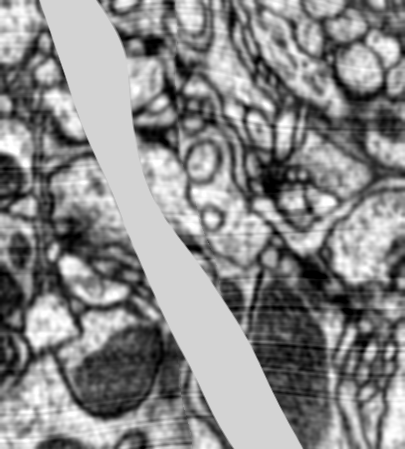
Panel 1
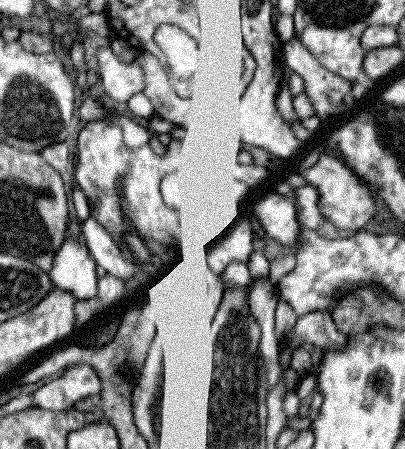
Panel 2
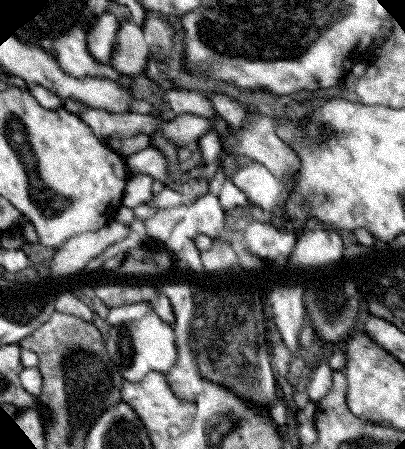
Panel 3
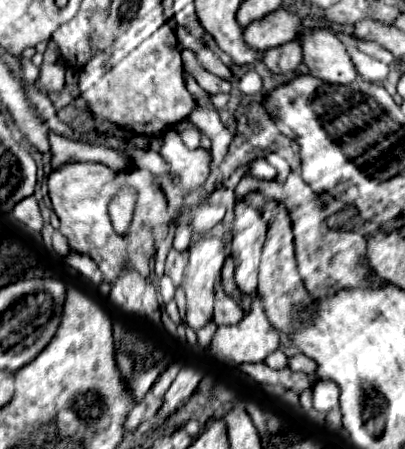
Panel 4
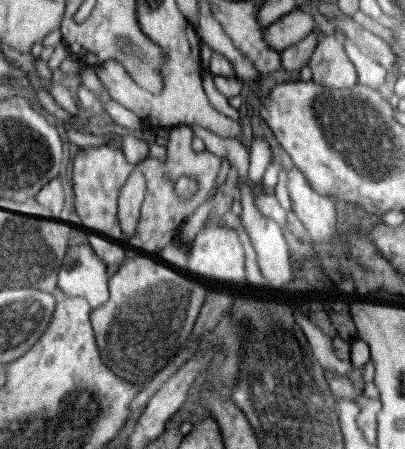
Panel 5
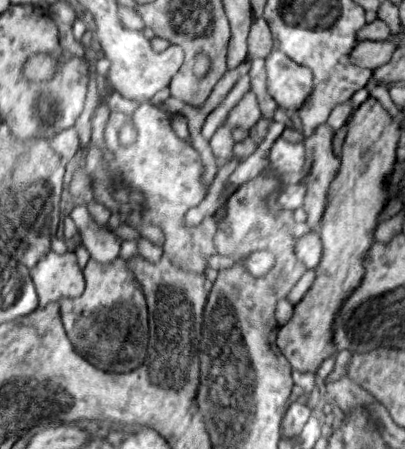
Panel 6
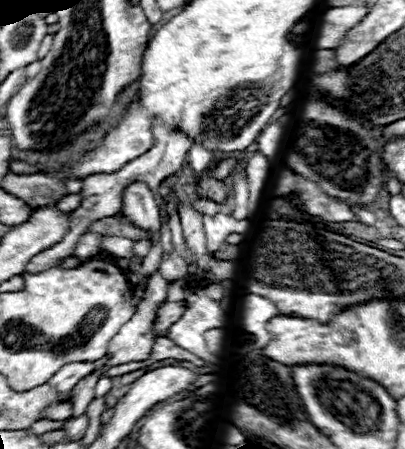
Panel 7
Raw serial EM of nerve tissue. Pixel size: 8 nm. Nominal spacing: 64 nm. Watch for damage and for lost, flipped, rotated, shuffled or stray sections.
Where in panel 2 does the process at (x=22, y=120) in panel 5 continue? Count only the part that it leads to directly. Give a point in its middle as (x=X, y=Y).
(x=26, y=100)

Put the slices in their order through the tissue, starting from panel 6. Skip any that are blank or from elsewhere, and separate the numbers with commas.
6, 1, 2, 5, 4, 3, 7

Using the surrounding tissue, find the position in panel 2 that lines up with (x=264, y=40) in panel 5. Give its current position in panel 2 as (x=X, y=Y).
(x=354, y=68)

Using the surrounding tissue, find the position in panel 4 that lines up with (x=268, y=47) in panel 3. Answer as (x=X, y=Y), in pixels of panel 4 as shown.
(x=364, y=157)

